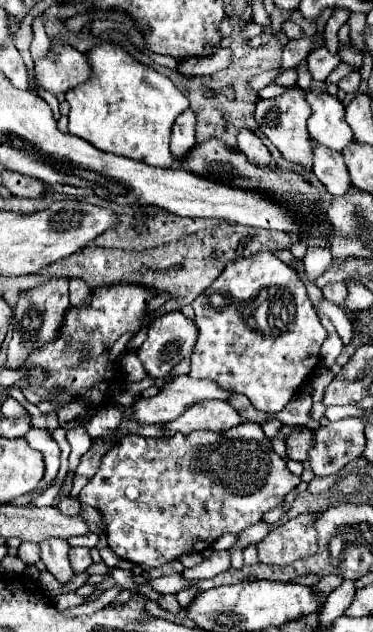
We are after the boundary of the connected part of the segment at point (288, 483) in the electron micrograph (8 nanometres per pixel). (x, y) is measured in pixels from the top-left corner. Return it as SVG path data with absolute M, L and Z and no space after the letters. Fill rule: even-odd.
M243 422L227 432L207 432L207 430L199 430L199 432L191 432L191 434L181 434L177 432L175 436L167 436L167 438L145 438L145 436L137 436L137 434L127 434L127 438L119 440L107 454L103 454L101 458L101 466L97 470L97 474L87 482L87 486L79 492L79 502L81 504L89 504L95 506L99 510L103 510L105 518L107 518L107 540L109 540L109 548L123 560L131 560L135 564L145 564L151 568L163 566L175 558L179 558L181 554L191 554L191 552L203 552L207 548L213 546L213 542L223 536L223 534L239 534L245 528L261 522L263 514L273 510L275 506L279 506L283 502L283 498L293 490L293 484L299 484L299 478L295 482L295 476L289 472L287 462L275 454L271 440L263 434L259 424L253 422Z

